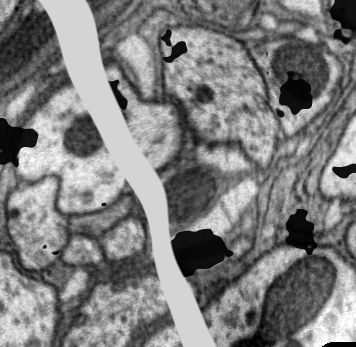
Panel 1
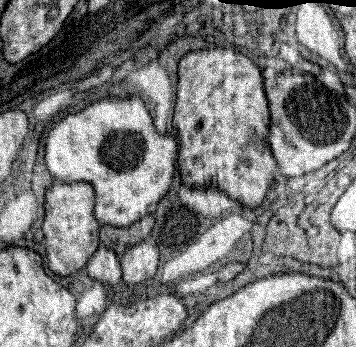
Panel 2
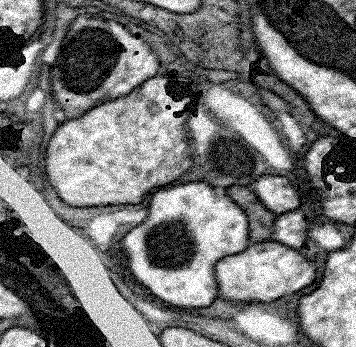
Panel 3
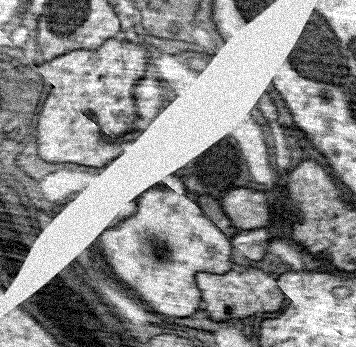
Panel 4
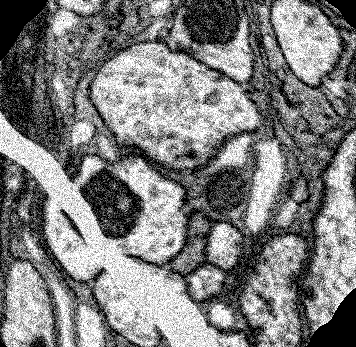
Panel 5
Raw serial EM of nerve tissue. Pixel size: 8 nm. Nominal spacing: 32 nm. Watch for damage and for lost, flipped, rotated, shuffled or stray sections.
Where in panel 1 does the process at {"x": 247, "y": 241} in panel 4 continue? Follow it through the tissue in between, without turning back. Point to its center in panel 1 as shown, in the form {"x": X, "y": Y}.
{"x": 84, "y": 252}

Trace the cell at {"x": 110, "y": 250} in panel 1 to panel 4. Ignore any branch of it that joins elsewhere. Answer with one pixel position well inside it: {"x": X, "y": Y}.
{"x": 248, "y": 208}

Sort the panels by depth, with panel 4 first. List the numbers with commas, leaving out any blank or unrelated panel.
4, 1, 2, 3, 5

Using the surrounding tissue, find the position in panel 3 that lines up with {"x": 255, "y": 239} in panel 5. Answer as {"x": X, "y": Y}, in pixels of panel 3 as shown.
{"x": 295, "y": 171}

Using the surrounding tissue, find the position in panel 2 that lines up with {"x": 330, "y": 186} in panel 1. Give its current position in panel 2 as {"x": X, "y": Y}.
{"x": 344, "y": 217}

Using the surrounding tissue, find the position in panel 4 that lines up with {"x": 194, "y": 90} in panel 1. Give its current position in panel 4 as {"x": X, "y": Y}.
{"x": 104, "y": 143}

